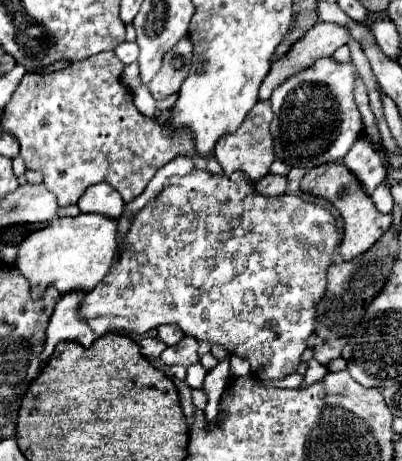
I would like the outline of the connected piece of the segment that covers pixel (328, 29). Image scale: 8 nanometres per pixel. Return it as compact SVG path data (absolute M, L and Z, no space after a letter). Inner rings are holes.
M318 22L318 26L308 30L298 42L292 44L292 50L284 58L272 64L270 72L266 74L260 86L258 100L268 100L272 96L272 90L276 90L280 82L288 80L292 74L298 74L300 70L306 70L308 64L312 66L312 62L332 56L336 48L348 42L348 38L350 38L348 28L340 24Z

